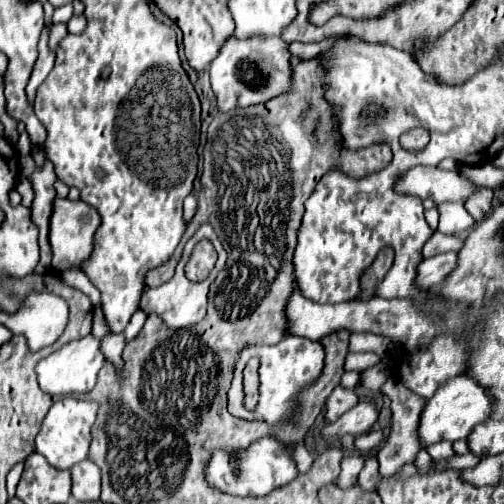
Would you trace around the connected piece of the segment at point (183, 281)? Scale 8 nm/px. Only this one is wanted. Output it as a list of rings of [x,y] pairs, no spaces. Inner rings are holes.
[[[201,225],[199,231],[187,241],[185,251],[183,251],[183,257],[181,257],[181,261],[179,261],[179,265],[177,265],[177,269],[175,269],[173,279],[167,281],[167,283],[163,283],[163,285],[159,285],[159,287],[147,289],[147,291],[143,293],[143,297],[141,297],[141,309],[143,309],[145,313],[157,313],[157,315],[167,323],[167,327],[171,327],[171,329],[183,329],[183,327],[189,327],[189,325],[199,323],[207,313],[209,285],[213,283],[213,279],[217,277],[217,273],[225,267],[225,259],[227,259],[227,253],[225,253],[221,241],[217,239],[213,227],[211,227],[211,225]],[[201,239],[207,239],[207,241],[213,243],[213,247],[215,247],[215,251],[217,251],[217,255],[219,255],[219,261],[217,261],[217,265],[213,267],[213,271],[209,273],[209,277],[207,277],[205,281],[193,283],[193,281],[189,281],[187,275],[185,275],[185,265],[187,265],[187,261],[189,261],[189,257],[191,257],[191,253],[193,253],[193,247],[195,247]]]

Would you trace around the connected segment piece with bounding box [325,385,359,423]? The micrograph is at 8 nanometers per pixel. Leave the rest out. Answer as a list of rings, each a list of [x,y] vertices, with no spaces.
[[[335,387],[335,391],[327,399],[327,421],[333,423],[339,419],[349,407],[353,407],[359,401],[359,395],[355,395],[355,389],[345,389],[345,387]]]

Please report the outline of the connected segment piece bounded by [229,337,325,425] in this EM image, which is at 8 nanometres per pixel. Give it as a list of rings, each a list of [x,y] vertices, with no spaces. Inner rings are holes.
[[[285,337],[281,343],[271,347],[247,347],[241,353],[241,361],[237,361],[237,367],[235,367],[235,377],[229,389],[229,413],[241,419],[259,419],[271,425],[279,423],[281,419],[289,417],[289,413],[295,409],[295,403],[293,403],[295,395],[305,385],[309,385],[319,377],[323,369],[323,359],[325,359],[325,351],[321,343],[299,339],[299,337]],[[251,357],[261,359],[261,399],[255,409],[255,415],[253,411],[247,411],[243,407],[243,367]]]

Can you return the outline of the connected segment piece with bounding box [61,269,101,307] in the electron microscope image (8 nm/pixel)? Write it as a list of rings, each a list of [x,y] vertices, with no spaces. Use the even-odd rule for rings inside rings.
[[[73,269],[73,271],[63,271],[61,279],[63,279],[67,285],[71,285],[71,287],[79,287],[79,289],[93,301],[95,307],[101,305],[99,289],[97,289],[97,287],[87,279],[87,275],[83,275],[81,271],[77,271],[77,269]]]

